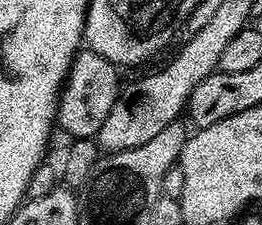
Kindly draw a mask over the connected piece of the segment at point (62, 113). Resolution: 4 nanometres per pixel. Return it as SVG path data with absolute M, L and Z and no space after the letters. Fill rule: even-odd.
M89 47L83 48L70 64L70 73L58 98L57 128L70 132L76 139L97 138L100 127L104 127L104 119L108 119L108 111L112 111L112 103L116 103L120 92L118 73L119 66L104 59L104 55L96 55L96 51Z

